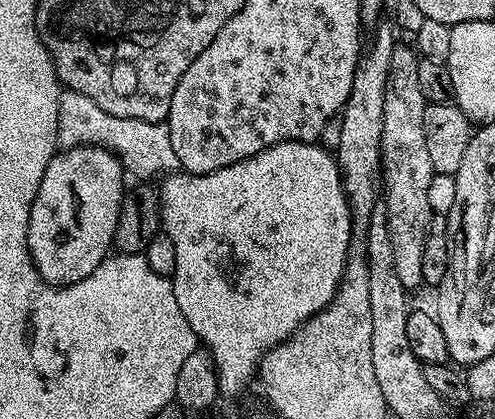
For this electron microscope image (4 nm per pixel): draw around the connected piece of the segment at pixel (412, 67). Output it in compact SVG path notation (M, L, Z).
M398 45L392 50L390 73L386 77L380 146L382 198L388 214L390 245L394 245L394 269L398 269L398 277L405 289L420 287L424 282L423 249L434 216L430 205L430 185L434 181L434 172L430 165L430 153L426 153L426 133L422 133L426 104L422 89L418 89L420 60L411 46Z

